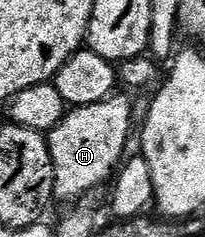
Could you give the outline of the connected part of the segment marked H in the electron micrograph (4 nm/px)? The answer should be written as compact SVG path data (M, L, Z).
M114 93L109 98L99 101L95 105L87 105L86 107L74 107L64 117L63 121L55 127L53 131L48 132L47 138L49 141L49 148L51 149L51 161L55 169L55 185L57 186L55 195L58 200L60 199L77 199L73 201L81 201L84 195L92 193L96 187L101 187L105 182L108 184L110 180L116 176L119 168L122 166L123 160L126 158L127 152L125 150L129 147L129 122L133 119L133 103L127 96L121 95L122 93Z

